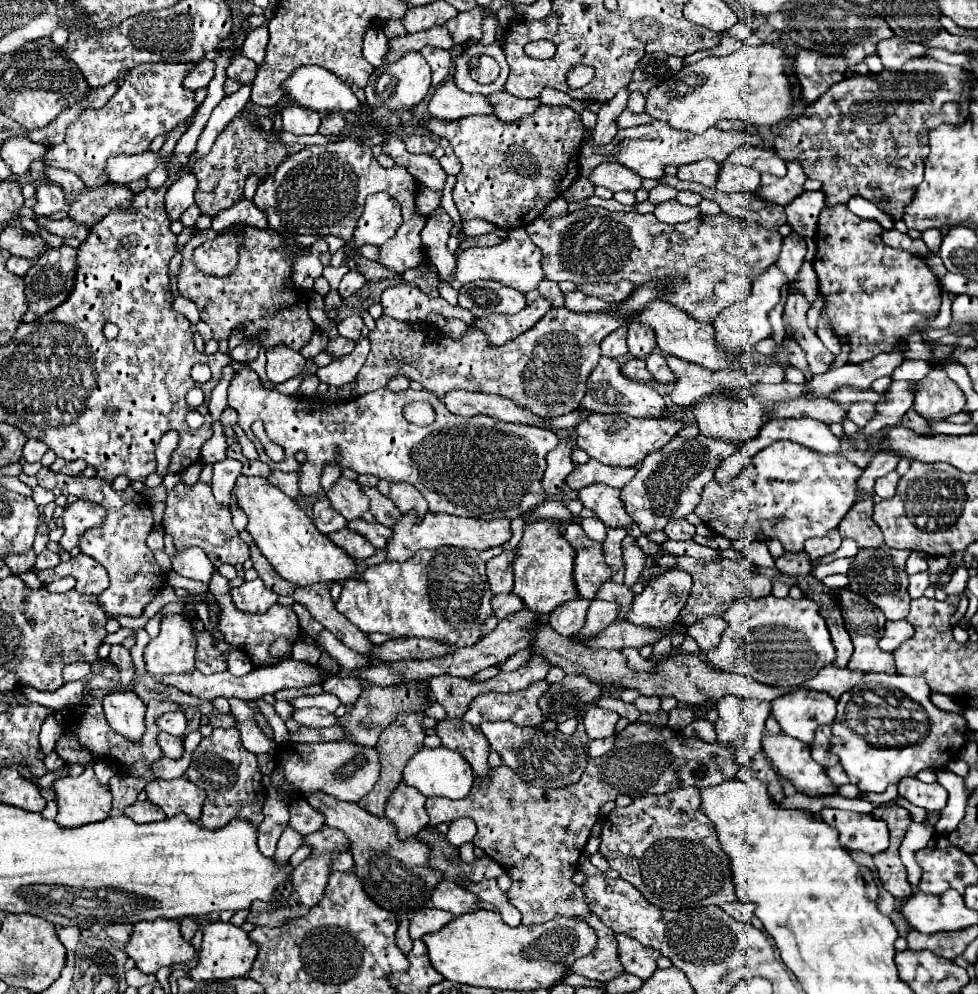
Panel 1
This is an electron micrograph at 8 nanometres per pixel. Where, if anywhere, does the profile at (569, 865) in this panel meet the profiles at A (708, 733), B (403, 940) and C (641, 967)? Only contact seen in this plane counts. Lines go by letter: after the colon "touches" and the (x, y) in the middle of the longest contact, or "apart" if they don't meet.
A: touches (708, 741)
B: apart
C: touches (618, 952)

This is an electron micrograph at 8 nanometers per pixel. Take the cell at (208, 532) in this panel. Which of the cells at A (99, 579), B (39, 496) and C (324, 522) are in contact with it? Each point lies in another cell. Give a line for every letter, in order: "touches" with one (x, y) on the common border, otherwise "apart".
A: apart
B: apart
C: apart

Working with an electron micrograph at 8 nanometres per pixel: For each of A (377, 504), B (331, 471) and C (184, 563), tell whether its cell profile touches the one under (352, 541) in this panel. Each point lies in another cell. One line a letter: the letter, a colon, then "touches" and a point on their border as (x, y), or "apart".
A: apart
B: apart
C: apart

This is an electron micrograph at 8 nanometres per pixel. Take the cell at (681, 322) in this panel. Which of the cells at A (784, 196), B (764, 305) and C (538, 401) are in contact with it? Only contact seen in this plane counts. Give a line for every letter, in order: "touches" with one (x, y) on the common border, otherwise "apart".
A: apart
B: touches (719, 347)
C: touches (640, 309)

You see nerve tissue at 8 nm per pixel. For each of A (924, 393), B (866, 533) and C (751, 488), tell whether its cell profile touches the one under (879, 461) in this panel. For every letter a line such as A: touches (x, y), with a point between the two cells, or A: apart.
A: apart
B: touches (866, 494)
C: touches (855, 482)

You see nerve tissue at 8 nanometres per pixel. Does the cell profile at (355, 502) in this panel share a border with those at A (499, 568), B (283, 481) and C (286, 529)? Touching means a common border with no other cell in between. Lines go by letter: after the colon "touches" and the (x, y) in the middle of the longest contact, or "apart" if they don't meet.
A: apart
B: apart
C: apart

